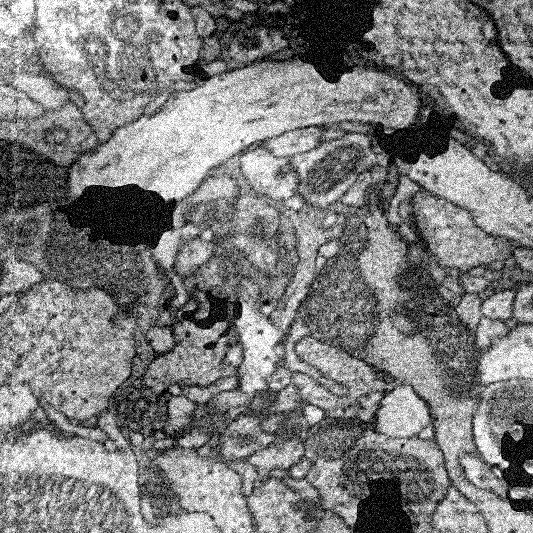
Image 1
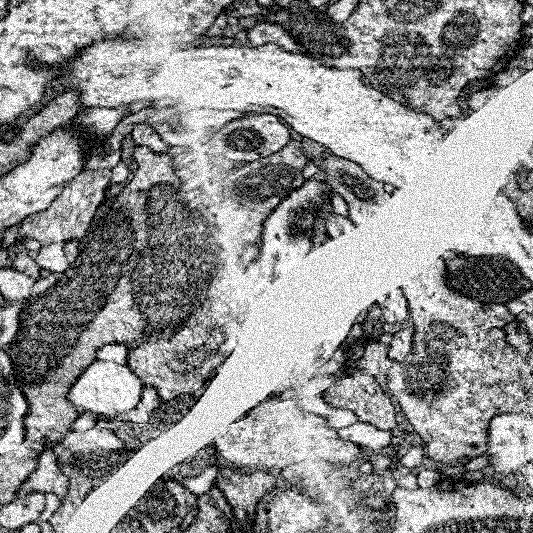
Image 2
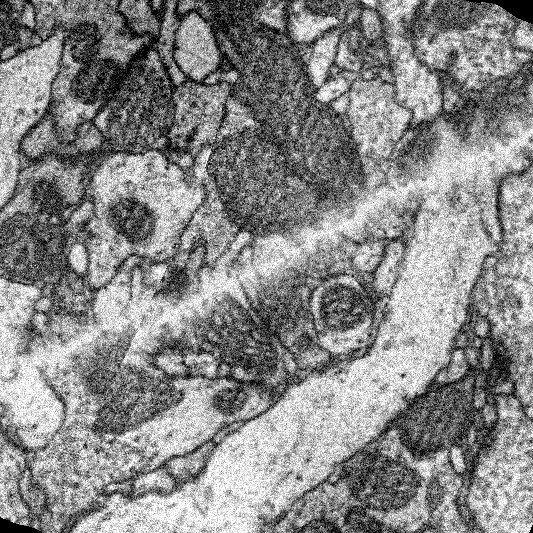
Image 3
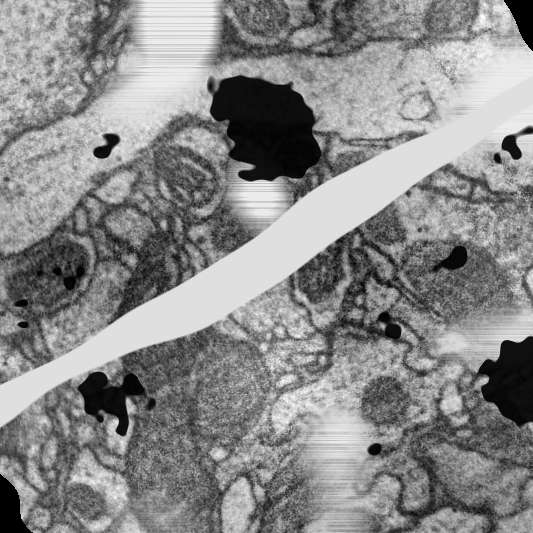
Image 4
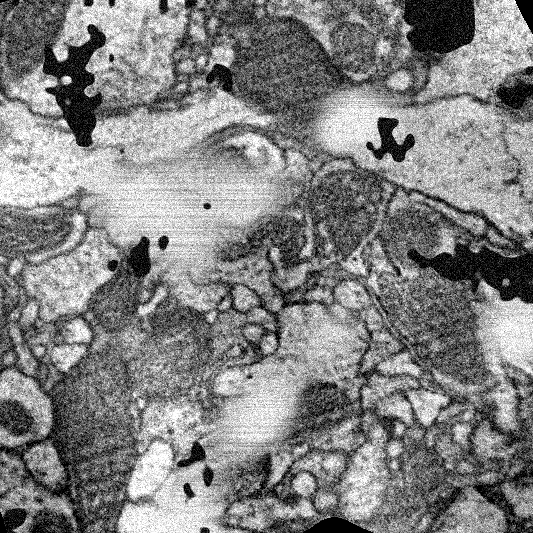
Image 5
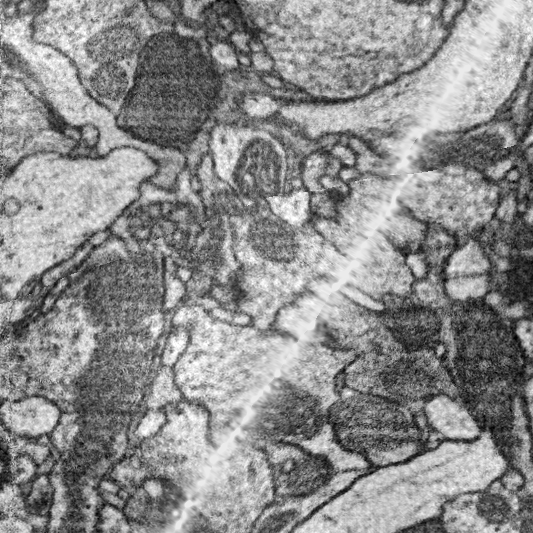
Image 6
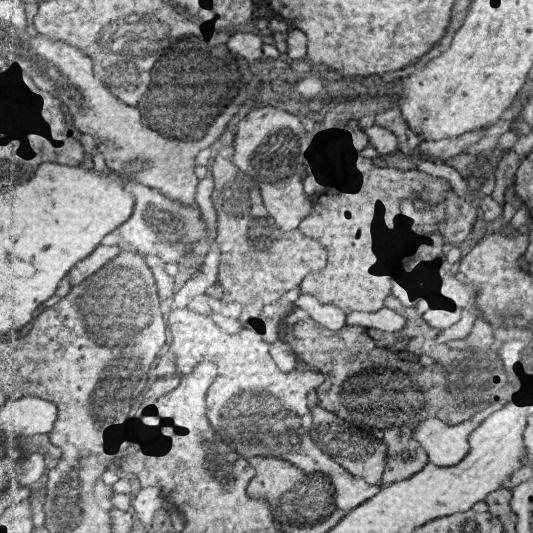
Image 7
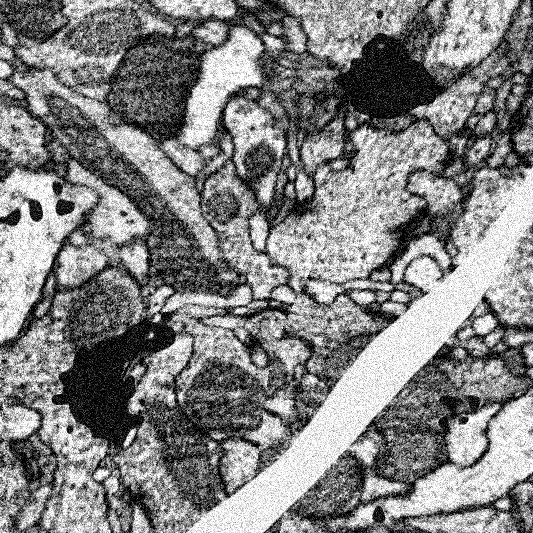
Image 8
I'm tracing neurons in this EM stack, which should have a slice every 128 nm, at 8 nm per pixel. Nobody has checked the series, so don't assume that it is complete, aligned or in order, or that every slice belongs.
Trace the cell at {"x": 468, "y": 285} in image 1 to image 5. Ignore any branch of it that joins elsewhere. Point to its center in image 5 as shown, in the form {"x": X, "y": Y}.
{"x": 75, "y": 331}

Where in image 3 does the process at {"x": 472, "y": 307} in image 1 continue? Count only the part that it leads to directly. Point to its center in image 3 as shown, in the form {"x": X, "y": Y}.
{"x": 347, "y": 59}

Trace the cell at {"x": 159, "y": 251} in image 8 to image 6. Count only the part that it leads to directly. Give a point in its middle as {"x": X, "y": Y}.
{"x": 48, "y": 74}

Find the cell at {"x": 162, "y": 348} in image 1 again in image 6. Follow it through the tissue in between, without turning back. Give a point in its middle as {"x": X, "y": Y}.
{"x": 175, "y": 292}

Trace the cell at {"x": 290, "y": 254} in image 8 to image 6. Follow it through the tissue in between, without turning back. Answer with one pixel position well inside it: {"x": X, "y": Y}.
{"x": 373, "y": 263}

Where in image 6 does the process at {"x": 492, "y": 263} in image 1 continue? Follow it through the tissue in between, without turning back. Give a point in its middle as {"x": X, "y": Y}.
{"x": 445, "y": 194}

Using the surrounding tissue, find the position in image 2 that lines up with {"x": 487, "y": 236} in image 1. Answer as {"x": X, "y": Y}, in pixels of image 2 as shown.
{"x": 34, "y": 220}

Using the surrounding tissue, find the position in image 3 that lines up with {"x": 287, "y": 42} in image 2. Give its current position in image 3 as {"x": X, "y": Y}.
{"x": 445, "y": 386}

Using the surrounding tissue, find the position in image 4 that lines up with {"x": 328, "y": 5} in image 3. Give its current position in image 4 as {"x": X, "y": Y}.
{"x": 77, "y": 491}

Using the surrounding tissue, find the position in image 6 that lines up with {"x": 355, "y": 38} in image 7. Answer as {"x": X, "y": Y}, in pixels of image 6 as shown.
{"x": 325, "y": 63}

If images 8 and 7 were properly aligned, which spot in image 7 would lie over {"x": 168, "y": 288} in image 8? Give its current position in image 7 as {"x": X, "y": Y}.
{"x": 186, "y": 292}

